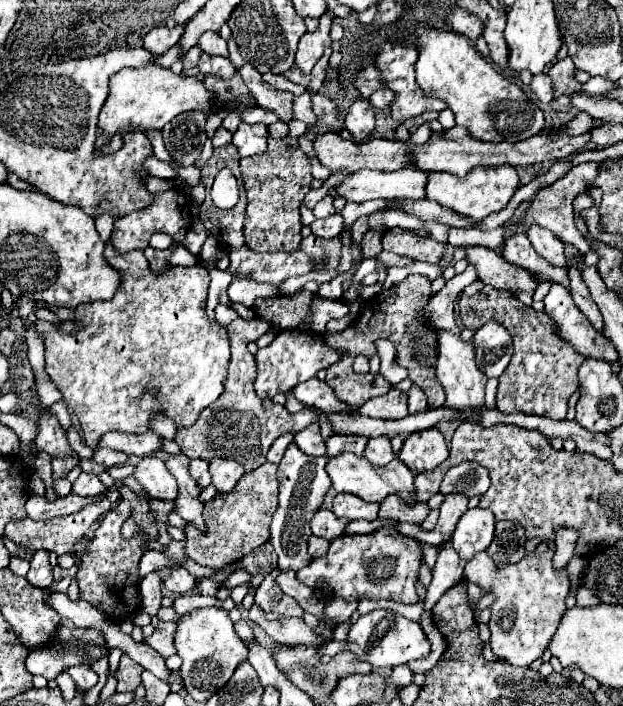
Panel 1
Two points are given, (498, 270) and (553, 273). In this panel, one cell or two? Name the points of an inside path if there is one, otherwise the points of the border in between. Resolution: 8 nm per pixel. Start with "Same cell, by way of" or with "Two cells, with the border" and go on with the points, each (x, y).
Two cells, with the border (500, 252), (502, 259), (505, 259), (506, 263), (511, 263), (516, 267), (523, 267), (526, 271), (530, 271), (535, 277), (535, 282), (537, 282)

